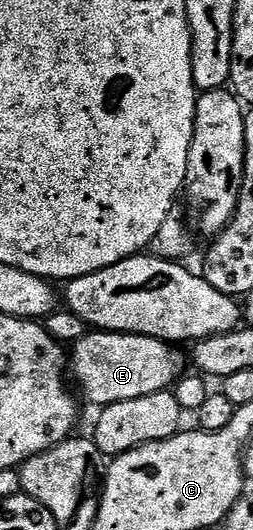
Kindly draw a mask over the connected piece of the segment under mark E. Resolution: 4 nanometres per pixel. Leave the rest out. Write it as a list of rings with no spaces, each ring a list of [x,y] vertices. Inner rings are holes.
[[[89,332],[70,347],[69,370],[73,382],[75,378],[79,385],[78,393],[83,393],[95,408],[102,408],[121,400],[170,391],[184,373],[182,356],[171,350],[174,349],[168,343],[140,334]]]

